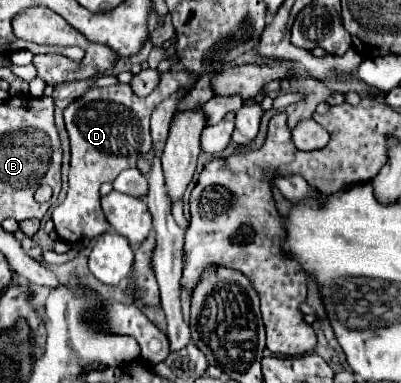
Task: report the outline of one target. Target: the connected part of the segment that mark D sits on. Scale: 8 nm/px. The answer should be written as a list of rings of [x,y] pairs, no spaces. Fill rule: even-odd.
[[[170,70],[164,72],[158,86],[144,98],[134,96],[128,84],[116,84],[108,88],[88,88],[82,98],[74,100],[64,110],[66,130],[70,134],[72,144],[72,160],[70,160],[70,174],[68,174],[68,194],[66,198],[52,210],[52,222],[56,226],[58,238],[76,244],[82,238],[96,238],[110,230],[110,224],[100,208],[100,186],[104,182],[114,182],[116,176],[126,170],[134,168],[138,158],[150,152],[150,114],[152,110],[166,100],[172,92],[188,82],[188,72],[184,70]]]

